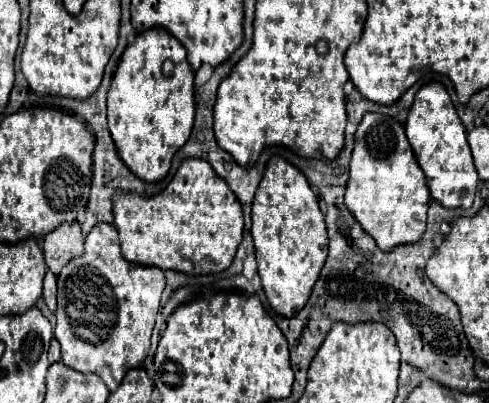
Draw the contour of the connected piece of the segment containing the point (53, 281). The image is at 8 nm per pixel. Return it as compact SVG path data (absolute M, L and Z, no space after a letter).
M47 270L45 274L45 286L43 286L43 300L47 308L53 312L55 310L55 294L57 294L57 278L53 272Z

